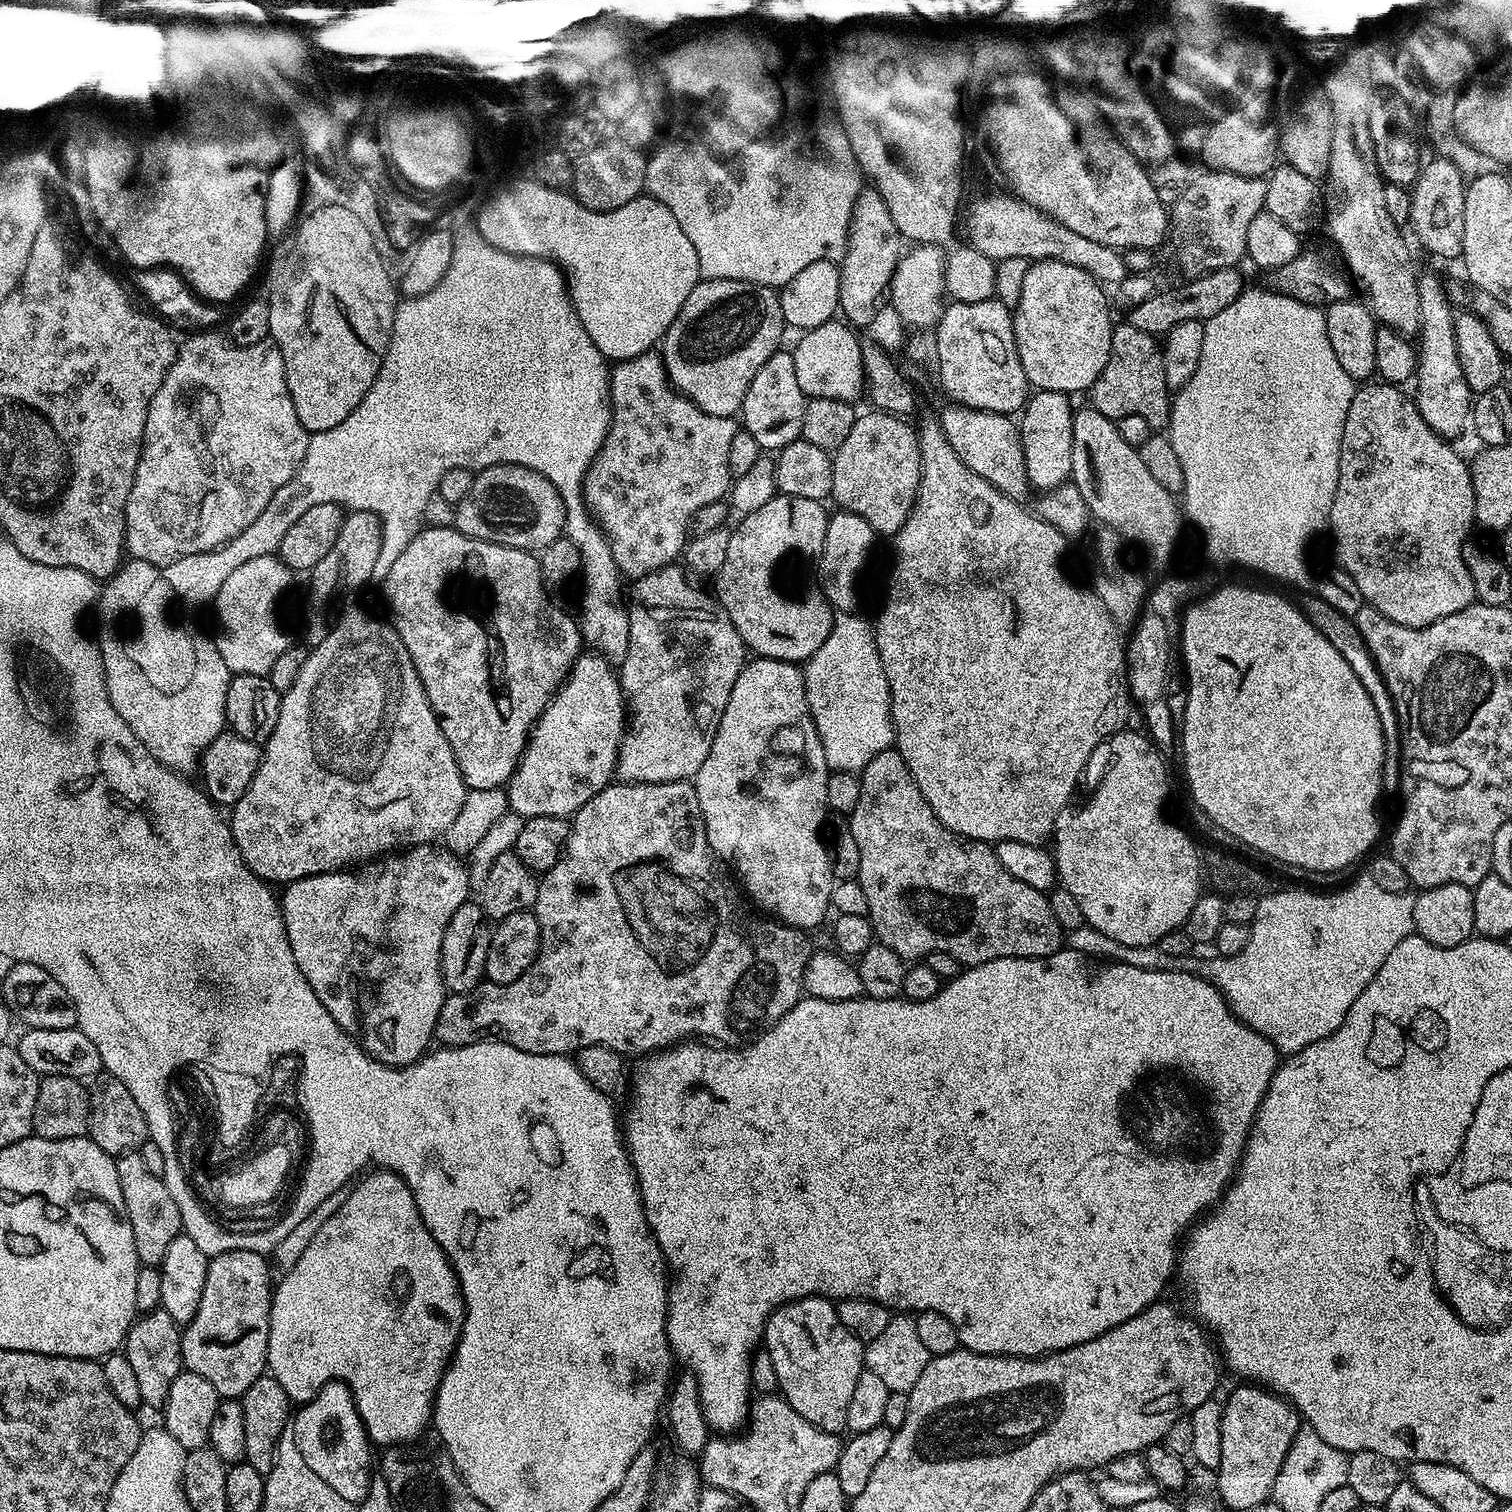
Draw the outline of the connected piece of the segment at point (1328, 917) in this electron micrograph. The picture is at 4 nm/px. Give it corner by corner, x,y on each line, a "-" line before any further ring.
1371,878
1356,880
1345,888
1339,888
1316,890
1320,892
1288,888
1285,892
1277,890
1259,897
1246,950
1237,956
1204,960
1198,968
1199,975
1220,989
1232,1007
1232,1014
1267,1038
1277,1053
1300,1052
1337,1032
1346,1014
1350,1014
1350,1006
1354,1006
1354,1002
1358,1002
1358,994
1370,986
1390,950
1413,935
1414,899
1407,891
1391,893
1382,890

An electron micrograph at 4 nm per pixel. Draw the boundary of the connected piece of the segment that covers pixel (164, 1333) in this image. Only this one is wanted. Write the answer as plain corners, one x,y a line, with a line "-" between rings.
162,1310
145,1312
133,1323
128,1337
124,1339
122,1351
124,1357
130,1362
134,1375
138,1378
138,1391
142,1394
145,1405
156,1410
163,1409
166,1398
170,1394
170,1386
174,1378
178,1378
182,1371
180,1359
180,1333
181,1325
170,1318

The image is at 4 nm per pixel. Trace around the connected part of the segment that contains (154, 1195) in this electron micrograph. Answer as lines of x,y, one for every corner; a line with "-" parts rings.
139,1151
124,1152
115,1157
118,1170
118,1186
122,1186
122,1202
126,1202
126,1214
130,1218
130,1230
134,1230
134,1246
138,1250
141,1265
158,1266
166,1258
170,1242
182,1234
184,1223
178,1202
161,1177
146,1170

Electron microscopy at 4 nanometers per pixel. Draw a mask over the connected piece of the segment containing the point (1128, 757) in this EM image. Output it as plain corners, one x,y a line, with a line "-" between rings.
1121,730
1111,737
1107,748
1109,747
1108,752
1112,755
1112,761
1109,762
1108,769
1105,770
1104,777
1100,780
1100,785
1093,790
1092,797
1077,812
1066,810
1056,819
1054,859
1059,883
1066,890
1070,890
1070,894
1074,894
1074,898
1078,901
1078,907
1084,915
1084,923
1087,927
1102,930
1102,934
1114,938
1114,942
1122,942
1122,946
1146,948
1159,945
1160,939
1166,934
1170,934
1176,928
1184,927
1190,910
1194,910
1194,902
1202,894
1202,888
1200,888
1200,880
1202,884
1202,860
1198,852
1196,856
1196,848
1192,845
1191,838
1178,825
1171,824
1164,817
1164,803
1168,800
1168,768
1164,765
1165,757
1143,731
1140,731
1141,733
1128,731

